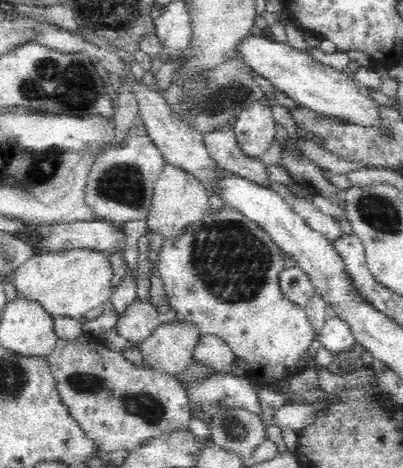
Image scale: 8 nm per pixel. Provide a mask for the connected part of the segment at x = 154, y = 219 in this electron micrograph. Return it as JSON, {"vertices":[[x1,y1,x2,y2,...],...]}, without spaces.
{"vertices":[[166,163,154,186,152,204,146,218,148,229,161,233,165,238,181,235,190,223,197,221,209,210,210,195,208,189,191,173,181,167]]}

